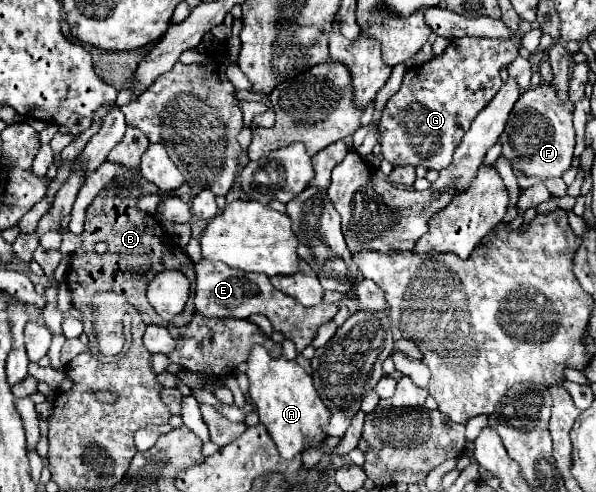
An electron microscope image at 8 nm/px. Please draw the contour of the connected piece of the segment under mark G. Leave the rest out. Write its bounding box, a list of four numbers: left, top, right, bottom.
[380,37,520,169]

